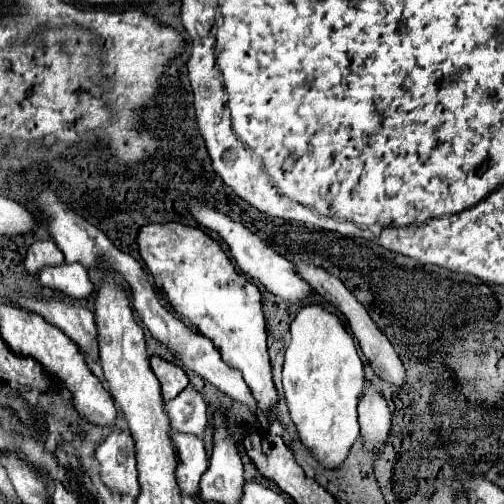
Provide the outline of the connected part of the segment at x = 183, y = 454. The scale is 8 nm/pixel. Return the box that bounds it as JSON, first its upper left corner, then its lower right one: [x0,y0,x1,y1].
[172,431,208,497]

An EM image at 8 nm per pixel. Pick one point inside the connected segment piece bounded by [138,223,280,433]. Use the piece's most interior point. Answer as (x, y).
(194, 276)

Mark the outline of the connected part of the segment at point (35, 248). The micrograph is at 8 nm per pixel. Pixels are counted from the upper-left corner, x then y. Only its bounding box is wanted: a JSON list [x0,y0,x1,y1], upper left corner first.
[24,241,64,275]

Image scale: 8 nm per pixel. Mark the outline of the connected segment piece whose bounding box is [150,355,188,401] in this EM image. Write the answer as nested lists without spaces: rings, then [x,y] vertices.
[[[154,355],[150,359],[150,369],[160,381],[160,393],[162,393],[164,401],[174,399],[180,391],[184,391],[188,387],[188,377],[186,377],[184,369],[176,367],[174,363],[162,361],[160,357]]]

